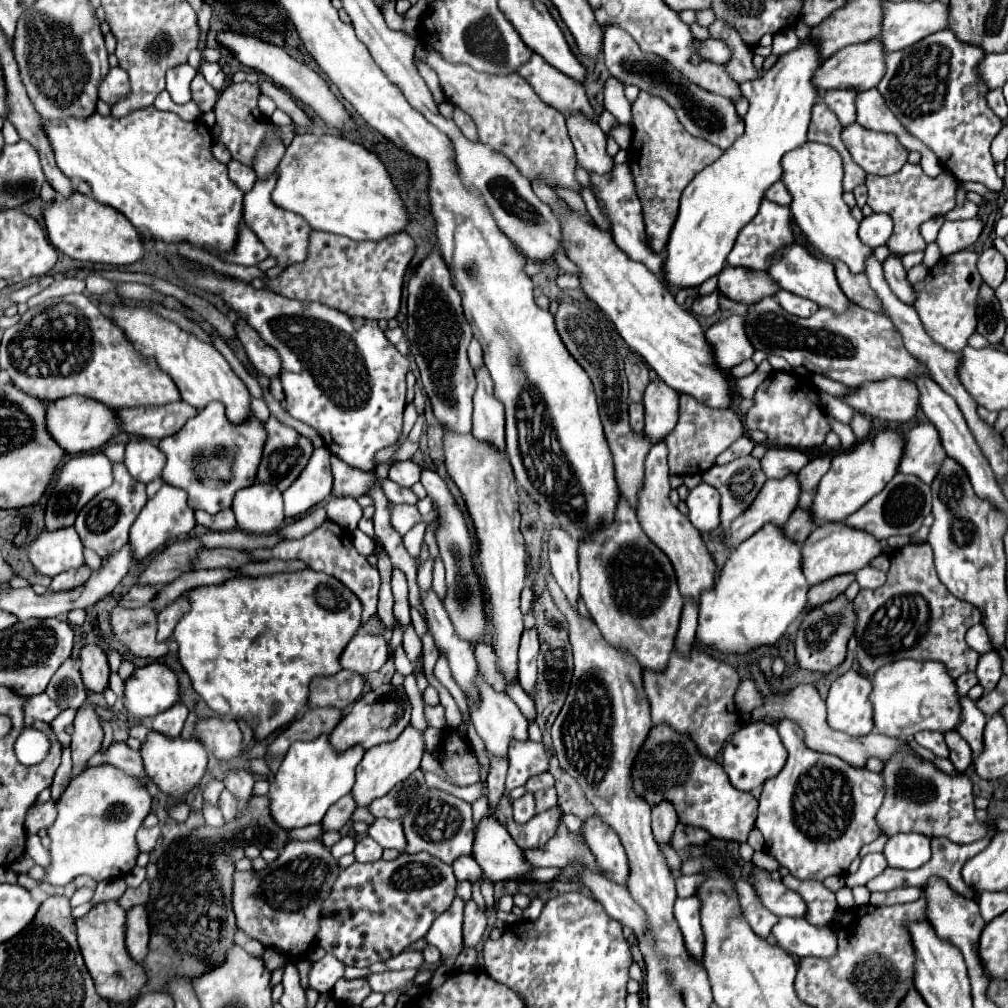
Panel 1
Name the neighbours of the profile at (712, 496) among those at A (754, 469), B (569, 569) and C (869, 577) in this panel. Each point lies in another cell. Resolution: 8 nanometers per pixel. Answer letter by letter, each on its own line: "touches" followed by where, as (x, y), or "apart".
A: touches (719, 499)
B: apart
C: apart

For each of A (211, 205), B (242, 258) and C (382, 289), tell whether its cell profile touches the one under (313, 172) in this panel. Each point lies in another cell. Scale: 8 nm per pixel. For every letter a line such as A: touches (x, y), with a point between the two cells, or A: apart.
A: apart
B: apart
C: touches (357, 240)

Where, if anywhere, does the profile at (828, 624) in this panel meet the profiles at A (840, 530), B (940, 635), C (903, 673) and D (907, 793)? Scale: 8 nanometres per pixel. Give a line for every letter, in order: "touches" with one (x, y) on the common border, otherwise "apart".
A: apart
B: touches (855, 616)
C: apart
D: apart

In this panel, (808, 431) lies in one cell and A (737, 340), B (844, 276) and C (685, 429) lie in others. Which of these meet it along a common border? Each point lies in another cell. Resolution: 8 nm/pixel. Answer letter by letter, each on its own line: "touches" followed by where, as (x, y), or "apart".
A: apart
B: apart
C: touches (743, 424)

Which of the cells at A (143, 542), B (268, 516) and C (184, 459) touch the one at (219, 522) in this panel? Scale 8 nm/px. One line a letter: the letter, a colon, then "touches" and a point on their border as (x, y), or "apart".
A: touches (194, 516)
B: touches (234, 516)
C: touches (212, 513)

